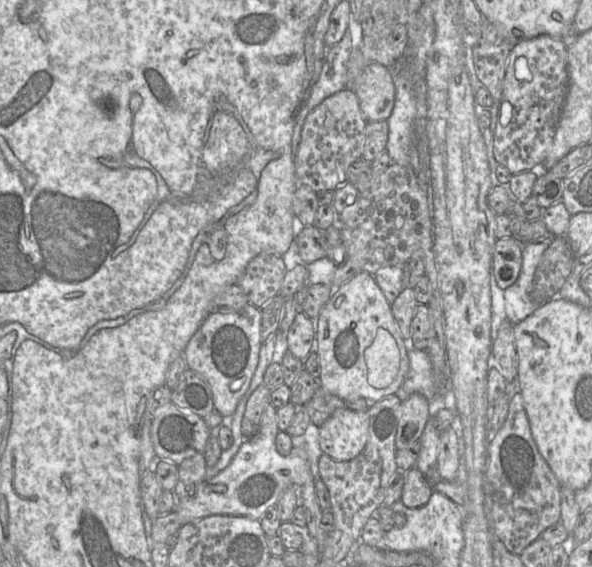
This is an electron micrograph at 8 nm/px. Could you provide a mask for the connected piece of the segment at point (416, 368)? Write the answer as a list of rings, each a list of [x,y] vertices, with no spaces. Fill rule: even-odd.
[[[407,348],[409,358],[408,373],[395,395],[404,401],[413,393],[420,393],[429,401],[436,400],[438,388],[434,381],[434,370],[426,350]]]

